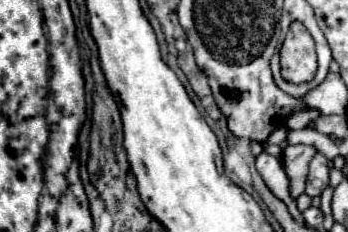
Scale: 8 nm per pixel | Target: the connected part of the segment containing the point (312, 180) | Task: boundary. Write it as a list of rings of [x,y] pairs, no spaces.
[[[316,152],[310,160],[310,172],[306,180],[306,194],[308,196],[320,196],[322,190],[328,186],[328,160]]]

